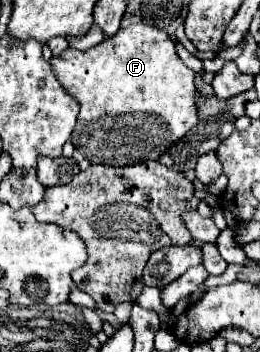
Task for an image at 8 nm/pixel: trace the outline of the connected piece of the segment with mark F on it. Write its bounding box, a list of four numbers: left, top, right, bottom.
[51,23,199,167]

